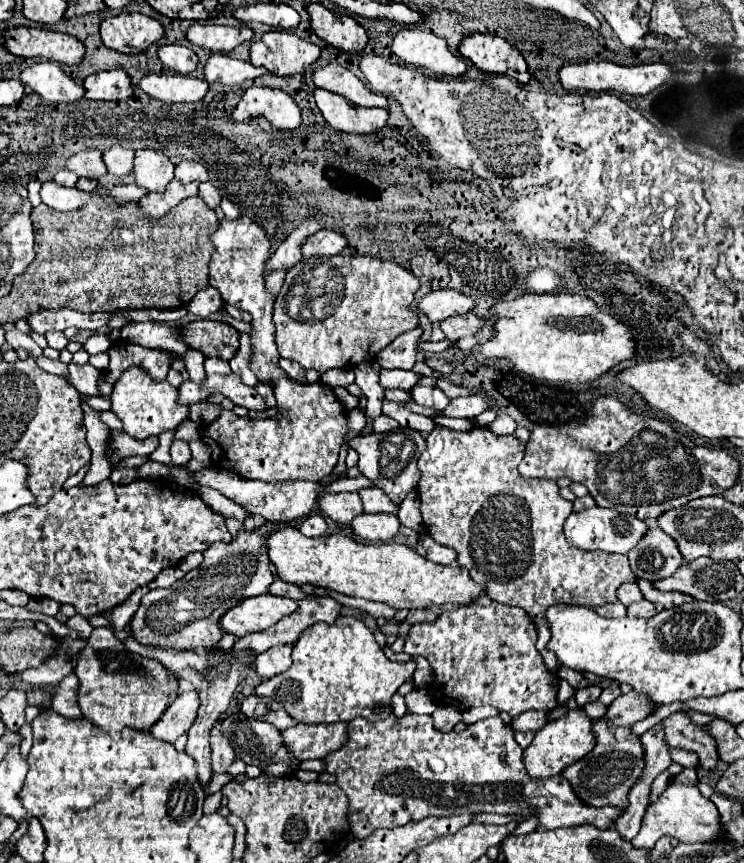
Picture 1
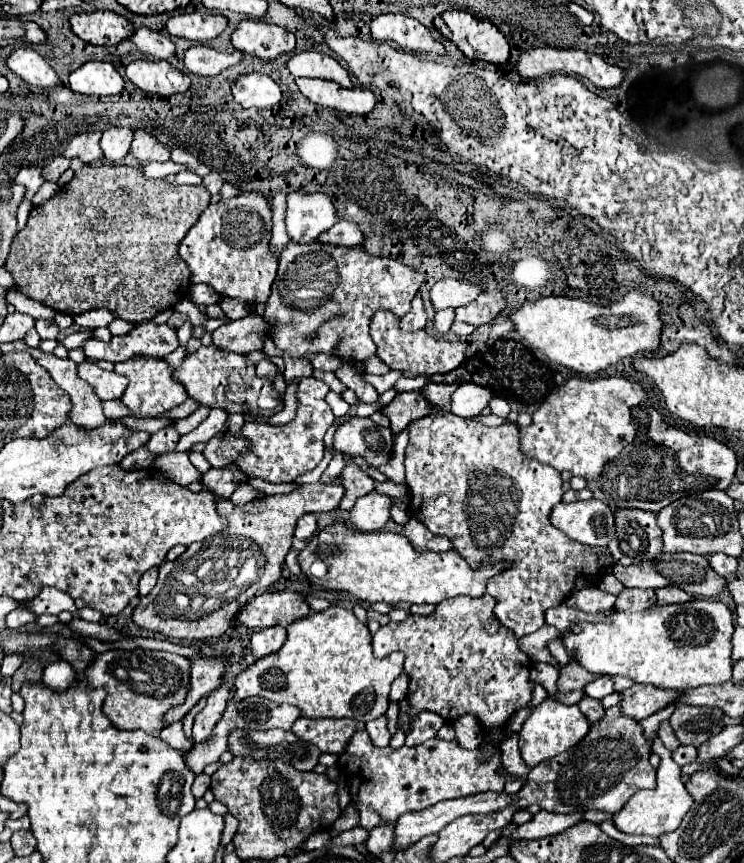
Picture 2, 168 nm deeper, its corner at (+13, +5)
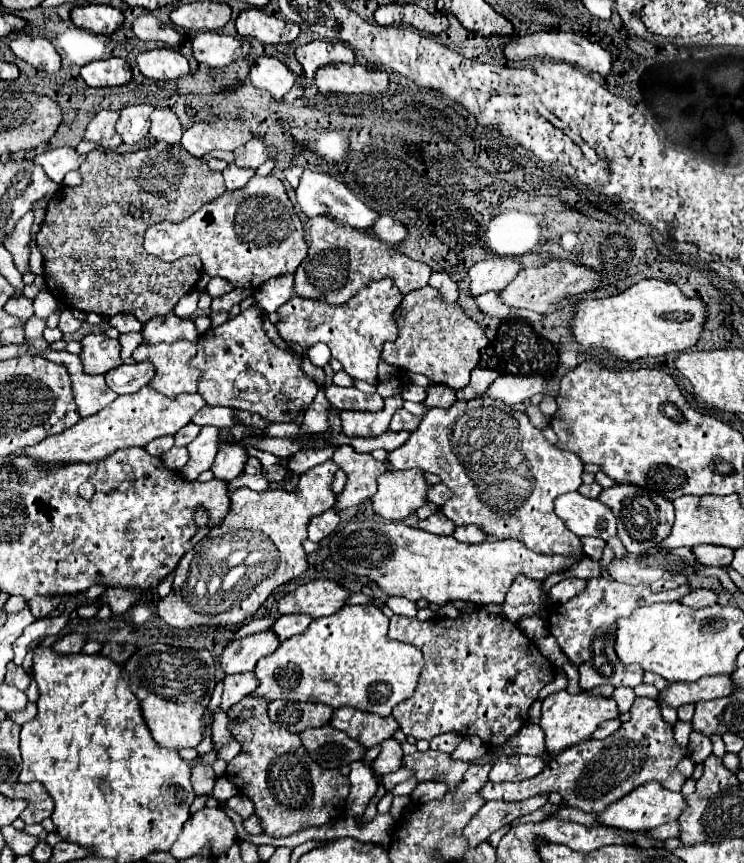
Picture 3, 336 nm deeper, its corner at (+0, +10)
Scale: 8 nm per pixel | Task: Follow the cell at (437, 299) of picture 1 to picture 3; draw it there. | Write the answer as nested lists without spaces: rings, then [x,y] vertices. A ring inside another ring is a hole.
[[[490,258],[474,264],[470,274],[470,292],[472,296],[480,296],[488,290],[504,290],[518,274],[520,262],[516,258]]]

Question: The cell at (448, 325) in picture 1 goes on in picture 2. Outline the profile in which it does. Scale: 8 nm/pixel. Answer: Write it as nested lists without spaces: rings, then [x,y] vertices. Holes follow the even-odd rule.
[[[481,293],[479,299],[455,309],[455,321],[481,327],[485,323],[491,323],[491,319],[505,309],[509,309],[509,305],[501,293]]]

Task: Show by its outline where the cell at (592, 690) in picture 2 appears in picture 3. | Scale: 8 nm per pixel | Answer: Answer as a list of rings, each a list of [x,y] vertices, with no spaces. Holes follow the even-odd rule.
[[[590,578],[586,580],[586,588],[568,600],[566,604],[558,604],[552,608],[548,618],[548,630],[558,640],[564,656],[568,662],[572,662],[580,672],[580,688],[592,690],[602,684],[614,684],[614,686],[638,686],[642,684],[644,670],[640,666],[624,666],[620,658],[616,658],[614,652],[614,636],[616,636],[616,620],[622,616],[630,616],[634,608],[648,606],[654,602],[672,602],[670,596],[676,596],[676,602],[684,598],[684,594],[694,592],[696,588],[686,582],[678,588],[666,590],[666,592],[652,592],[648,584],[628,586],[620,582],[608,582],[606,578]]]

